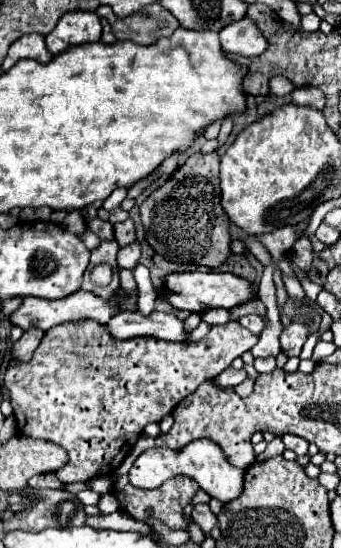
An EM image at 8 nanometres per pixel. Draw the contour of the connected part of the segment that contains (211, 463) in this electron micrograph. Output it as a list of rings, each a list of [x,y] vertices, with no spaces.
[[[201,438],[201,440],[193,440],[191,444],[183,446],[181,450],[173,450],[173,448],[149,448],[145,450],[133,464],[131,472],[129,472],[129,480],[131,484],[139,486],[139,488],[157,488],[161,486],[165,480],[173,478],[173,476],[189,476],[191,480],[195,480],[199,484],[201,490],[205,490],[211,498],[217,498],[221,504],[227,504],[235,498],[241,496],[243,492],[243,476],[245,476],[245,470],[241,468],[235,468],[227,462],[223,450],[207,440],[207,438]]]

